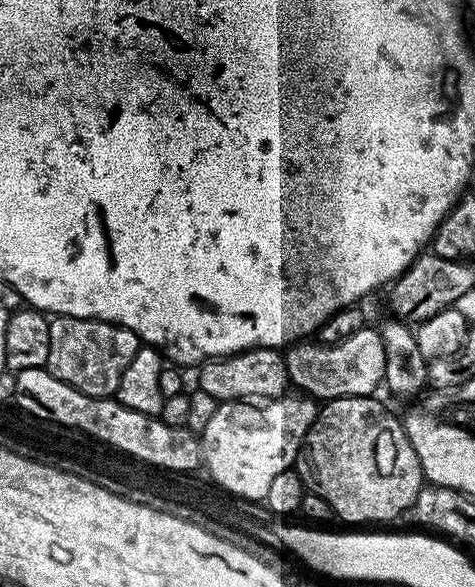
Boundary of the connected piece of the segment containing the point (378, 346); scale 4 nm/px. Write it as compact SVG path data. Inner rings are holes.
M376 327L360 328L343 342L298 342L284 349L289 383L294 389L324 402L344 396L372 396L385 382L385 350Z

